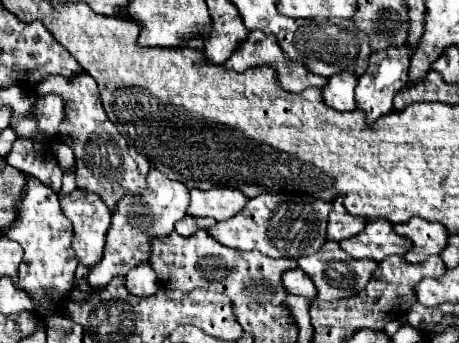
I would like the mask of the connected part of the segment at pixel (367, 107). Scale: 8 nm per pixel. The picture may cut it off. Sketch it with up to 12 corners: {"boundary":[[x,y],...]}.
{"boundary":[[389,51],[369,57],[355,89],[357,107],[369,123],[393,111],[395,91],[373,89],[377,67]]}

